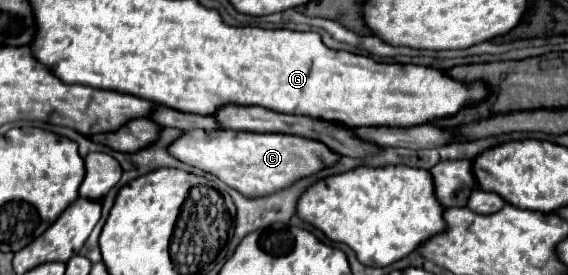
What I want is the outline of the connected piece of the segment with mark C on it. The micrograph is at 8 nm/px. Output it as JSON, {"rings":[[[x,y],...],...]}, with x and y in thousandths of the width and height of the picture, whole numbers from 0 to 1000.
{"rings":[[[336,473],[322,480],[301,531],[298,560],[322,596],[379,633],[400,676],[424,705],[470,713],[484,691],[505,684],[523,647],[562,625],[583,604],[593,567],[569,516],[519,495],[519,487],[460,487],[460,480],[414,480],[414,473]]]}

